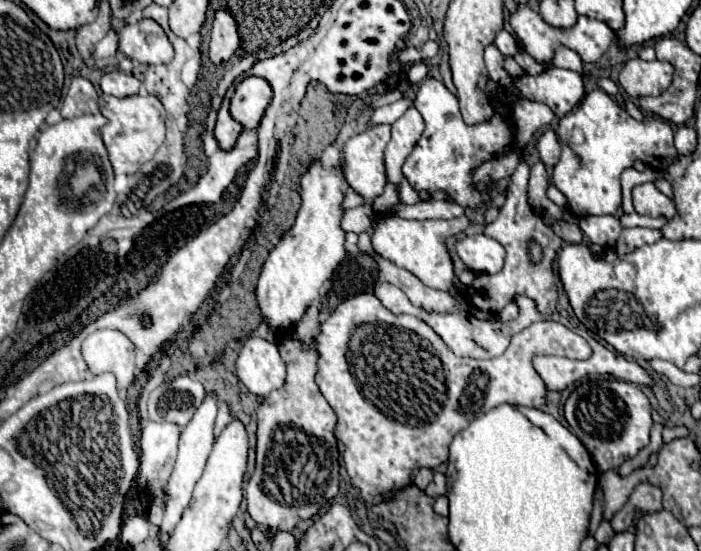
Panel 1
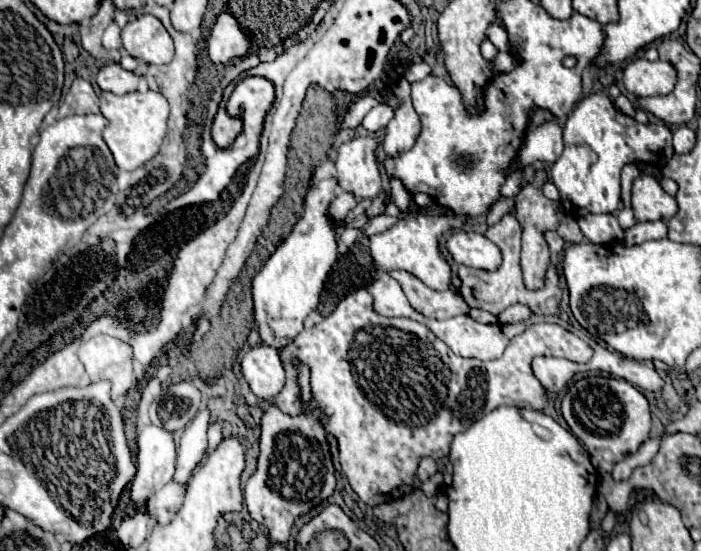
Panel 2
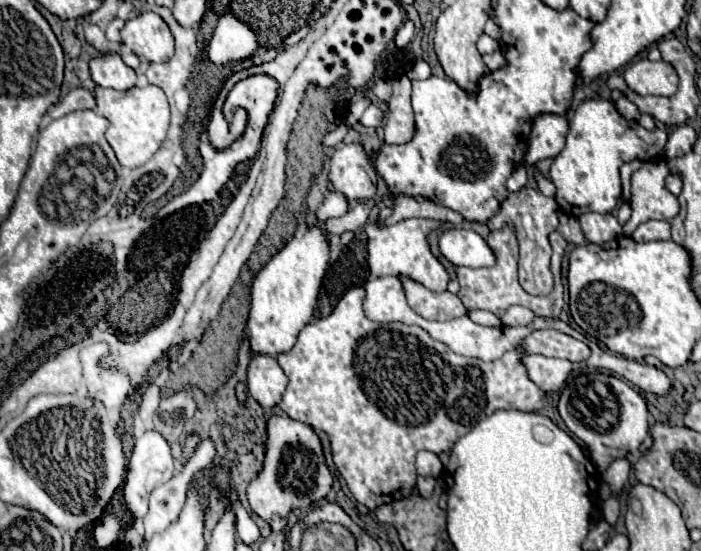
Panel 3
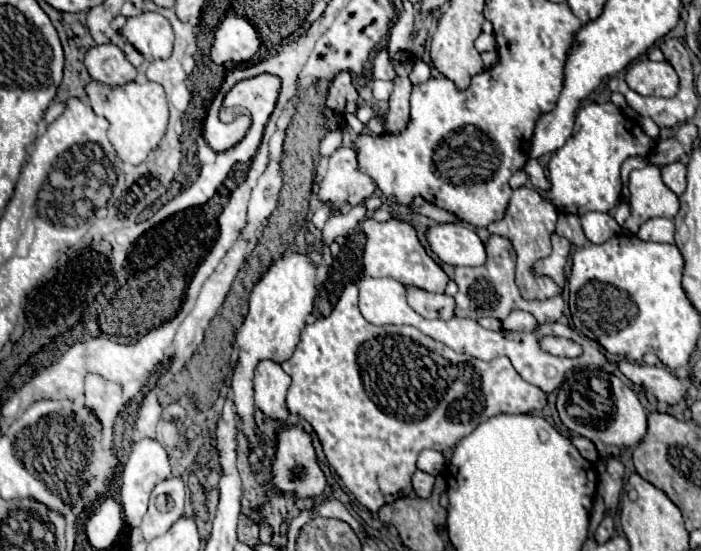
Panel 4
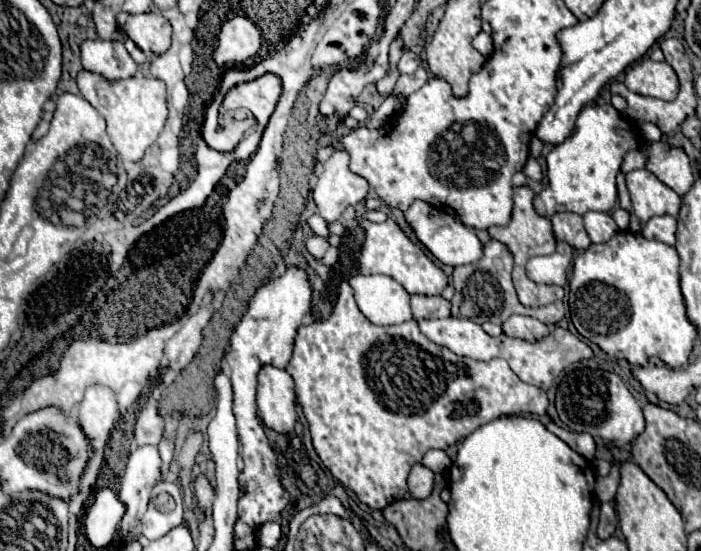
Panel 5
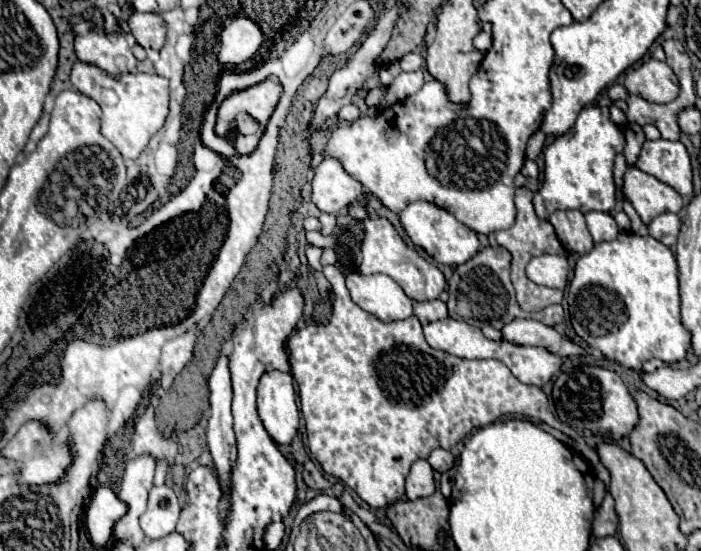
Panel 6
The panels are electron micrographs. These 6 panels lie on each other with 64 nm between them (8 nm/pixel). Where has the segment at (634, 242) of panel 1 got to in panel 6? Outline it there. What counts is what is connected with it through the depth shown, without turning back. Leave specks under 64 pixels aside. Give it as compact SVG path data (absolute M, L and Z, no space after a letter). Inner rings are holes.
M664 212L656 216L656 220L652 220L648 228L650 228L652 238L660 240L666 246L674 246L678 238L678 230L680 230L680 218L672 212Z

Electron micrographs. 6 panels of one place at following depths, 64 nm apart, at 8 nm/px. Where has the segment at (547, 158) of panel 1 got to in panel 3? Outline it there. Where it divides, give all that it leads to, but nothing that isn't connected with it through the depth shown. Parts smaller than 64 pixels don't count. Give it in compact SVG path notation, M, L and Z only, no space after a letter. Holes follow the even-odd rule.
M542 114L534 120L530 134L530 148L524 158L524 166L536 164L544 158L554 158L566 142L568 118L564 114Z

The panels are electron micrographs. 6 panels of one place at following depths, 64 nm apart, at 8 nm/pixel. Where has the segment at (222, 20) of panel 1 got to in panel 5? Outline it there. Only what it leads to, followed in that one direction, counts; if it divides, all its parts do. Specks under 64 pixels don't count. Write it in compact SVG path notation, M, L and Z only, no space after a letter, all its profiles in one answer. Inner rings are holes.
M234 16L218 34L214 60L218 66L240 64L260 50L260 30L246 16Z

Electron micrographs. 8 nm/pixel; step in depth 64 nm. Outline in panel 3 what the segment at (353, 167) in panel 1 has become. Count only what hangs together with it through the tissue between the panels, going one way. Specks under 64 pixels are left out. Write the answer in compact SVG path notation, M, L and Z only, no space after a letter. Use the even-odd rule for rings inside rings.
M358 144L336 148L330 158L330 188L342 192L350 202L366 202L376 196L378 176L368 168L366 150Z

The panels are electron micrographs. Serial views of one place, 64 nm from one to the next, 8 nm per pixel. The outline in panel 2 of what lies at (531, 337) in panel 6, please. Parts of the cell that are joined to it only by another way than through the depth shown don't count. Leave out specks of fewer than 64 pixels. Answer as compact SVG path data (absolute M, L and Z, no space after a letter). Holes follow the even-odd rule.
M514 304L510 308L506 308L498 320L500 324L518 324L518 322L526 322L528 318L532 316L532 310L528 306L522 306L522 304Z

